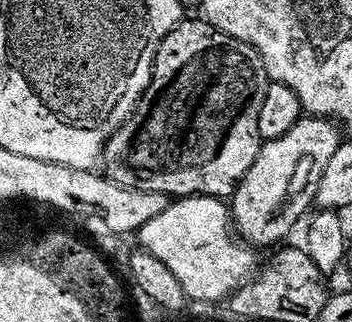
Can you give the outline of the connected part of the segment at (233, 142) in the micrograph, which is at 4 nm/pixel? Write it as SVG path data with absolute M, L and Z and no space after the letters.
M180 19L173 30L161 38L149 86L123 125L103 145L102 171L108 180L136 192L166 192L175 198L229 198L245 170L253 166L253 158L257 158L261 143L257 118L261 114L261 102L265 98L269 77L263 69L263 59L253 45L217 30L206 19L187 19Z

